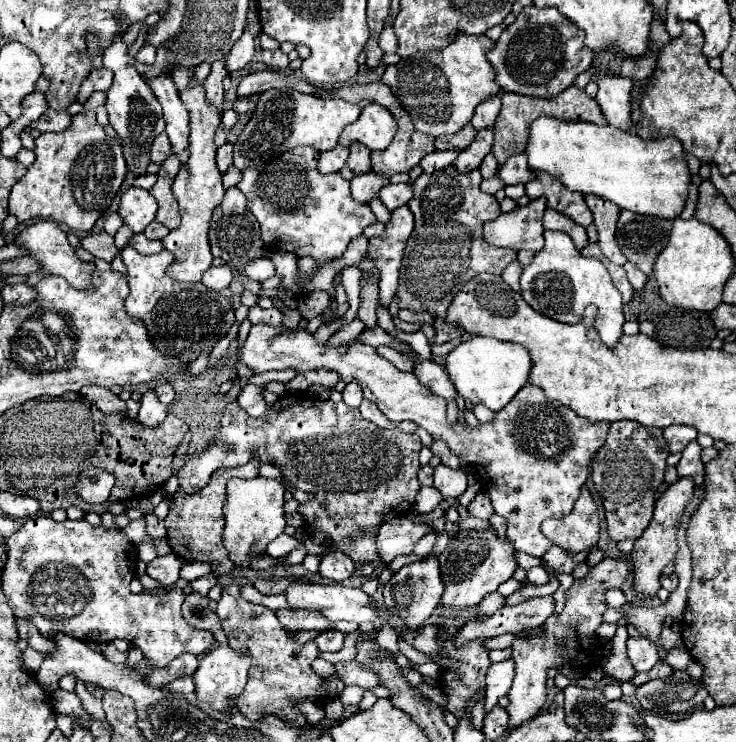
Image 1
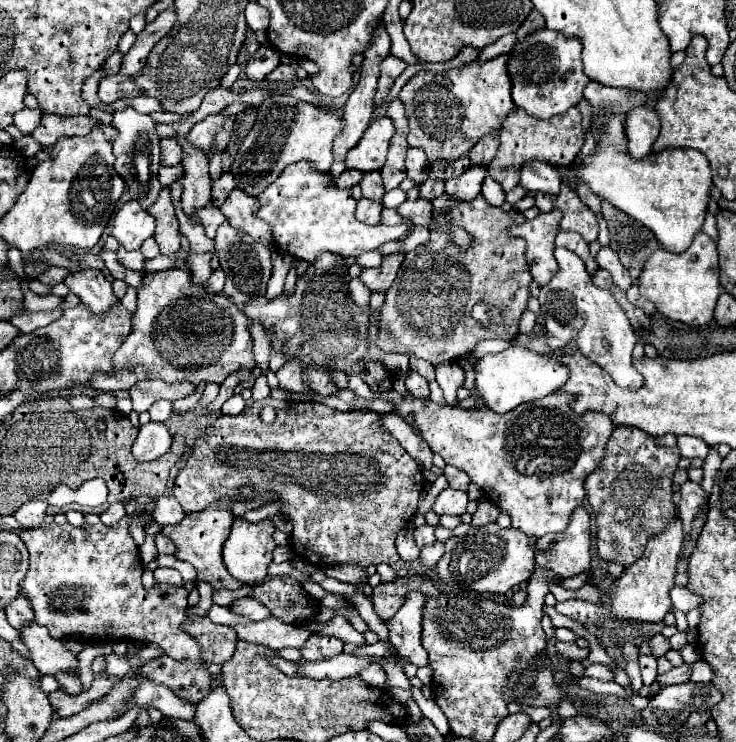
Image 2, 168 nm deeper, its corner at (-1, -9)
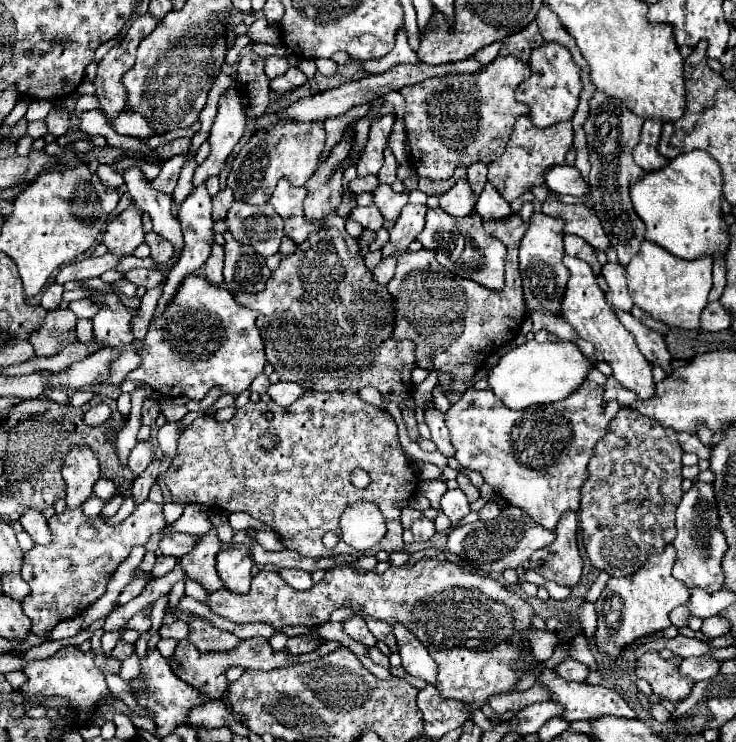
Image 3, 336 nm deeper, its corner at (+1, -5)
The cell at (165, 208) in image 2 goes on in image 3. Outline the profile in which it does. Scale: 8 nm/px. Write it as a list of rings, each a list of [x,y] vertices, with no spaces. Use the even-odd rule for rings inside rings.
[[[143,212],[141,216],[143,216],[143,228],[145,228],[145,242],[151,248],[151,258],[157,264],[165,264],[173,256],[173,246],[161,234],[153,232],[153,224],[151,224],[151,218],[147,216],[147,212]]]

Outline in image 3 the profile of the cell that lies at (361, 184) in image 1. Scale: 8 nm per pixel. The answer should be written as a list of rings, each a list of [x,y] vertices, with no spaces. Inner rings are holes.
[[[375,204],[371,206],[357,206],[351,210],[351,220],[359,222],[363,228],[371,228],[371,230],[379,230],[385,222],[383,214],[379,212],[379,208],[375,208]]]

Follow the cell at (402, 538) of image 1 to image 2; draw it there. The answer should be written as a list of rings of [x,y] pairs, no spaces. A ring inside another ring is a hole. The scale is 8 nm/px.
[[[425,524],[421,528],[415,528],[415,542],[417,542],[417,546],[423,548],[427,544],[433,544],[435,542],[435,534],[433,532],[435,532],[435,528],[429,526],[429,524]]]

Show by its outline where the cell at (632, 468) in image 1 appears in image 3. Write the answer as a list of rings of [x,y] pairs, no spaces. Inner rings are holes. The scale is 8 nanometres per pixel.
[[[621,408],[611,420],[607,434],[595,444],[595,454],[589,462],[589,478],[581,488],[579,520],[583,528],[585,552],[591,564],[605,570],[609,576],[629,576],[647,560],[647,552],[663,550],[675,538],[675,508],[683,496],[681,492],[681,456],[673,428],[663,428],[643,414]]]

